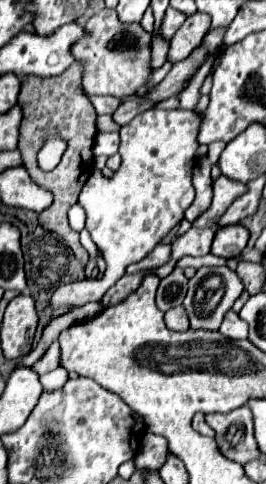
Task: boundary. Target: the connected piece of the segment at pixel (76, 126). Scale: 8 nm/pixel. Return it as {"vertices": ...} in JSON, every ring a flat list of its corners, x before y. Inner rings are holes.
{"vertices":[[73,62,61,76,53,78,39,78,39,76,25,76,21,82,19,92,19,104,23,108,23,122,21,122,21,136,19,136,19,152,23,156,23,166,33,178,33,182,53,194,53,204,45,208,45,212,39,212,39,224,45,230,57,232,73,250,75,258,87,266,89,254,79,242,79,232,71,230,67,220,67,210,77,202,77,196,87,182,93,166,93,142,97,134,97,112,91,104,91,100,85,96,81,88,81,64],[45,136,61,136,61,140,67,142,67,150,63,154,63,160,57,164,51,172,41,172,37,168,37,152,41,148,41,140]]}

